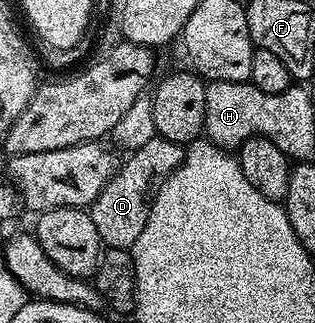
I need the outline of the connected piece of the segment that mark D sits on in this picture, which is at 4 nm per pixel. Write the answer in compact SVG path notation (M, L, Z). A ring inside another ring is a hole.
M157 136L146 140L142 148L131 151L127 155L129 158L119 163L116 173L90 205L94 228L98 228L98 236L105 247L131 251L136 245L142 228L146 228L150 195L179 168L184 151L181 143Z

